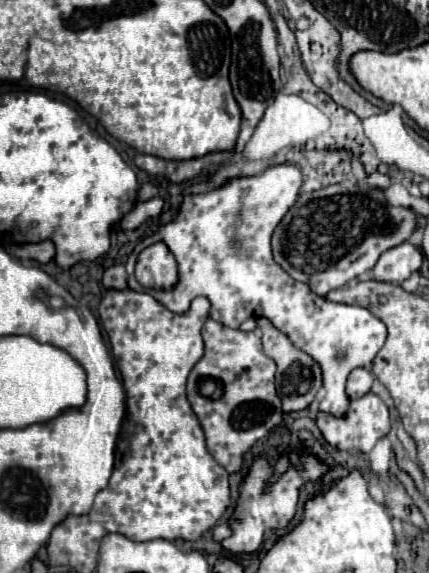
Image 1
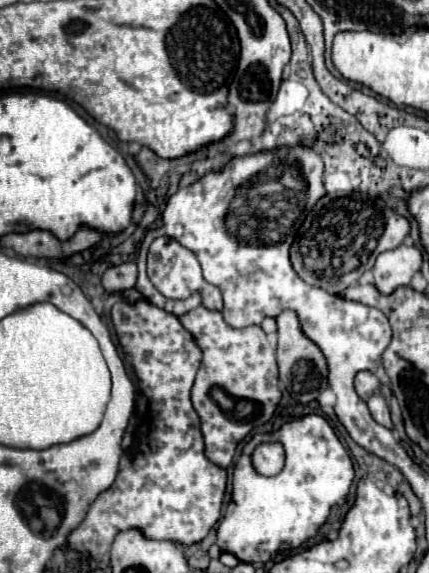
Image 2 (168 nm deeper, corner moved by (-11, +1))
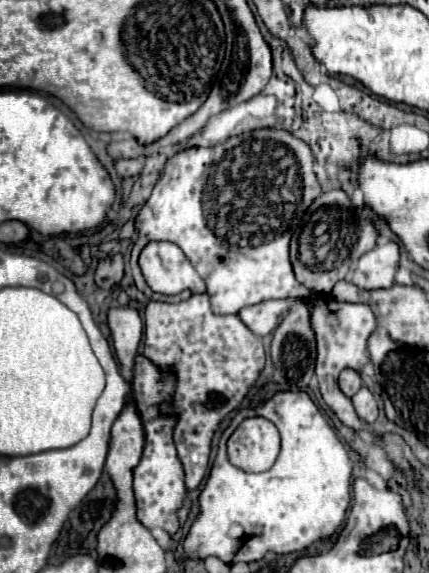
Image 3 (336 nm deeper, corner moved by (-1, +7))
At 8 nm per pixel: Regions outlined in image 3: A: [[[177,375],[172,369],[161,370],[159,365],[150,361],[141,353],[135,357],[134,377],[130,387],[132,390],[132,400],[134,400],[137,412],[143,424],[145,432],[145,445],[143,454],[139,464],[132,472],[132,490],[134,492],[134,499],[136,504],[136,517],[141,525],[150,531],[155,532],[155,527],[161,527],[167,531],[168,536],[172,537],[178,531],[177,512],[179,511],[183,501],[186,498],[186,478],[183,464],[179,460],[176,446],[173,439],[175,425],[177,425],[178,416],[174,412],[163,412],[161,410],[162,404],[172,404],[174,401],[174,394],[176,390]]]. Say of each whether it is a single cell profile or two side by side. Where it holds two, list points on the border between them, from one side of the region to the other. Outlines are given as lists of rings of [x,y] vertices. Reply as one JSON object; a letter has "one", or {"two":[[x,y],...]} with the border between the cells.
{"A":"one"}

